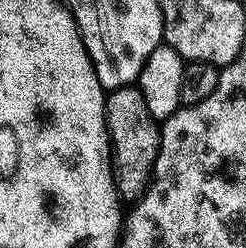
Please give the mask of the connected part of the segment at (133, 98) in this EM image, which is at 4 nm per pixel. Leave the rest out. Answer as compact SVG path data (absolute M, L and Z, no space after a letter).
M131 85L128 87L115 87L113 90L107 94L106 97L106 110L108 112L108 147L109 150L112 152L112 163L114 159L115 167L114 171L118 174L116 176L117 182L120 184L120 195L123 200L130 199L129 201L134 201L141 196L142 192L146 190L151 178L152 172L154 170L154 162L156 161L156 157L158 156L158 141L160 138L160 123L159 120L153 119L150 114L148 113L148 105L144 105L144 97L141 93L139 93L137 86Z

